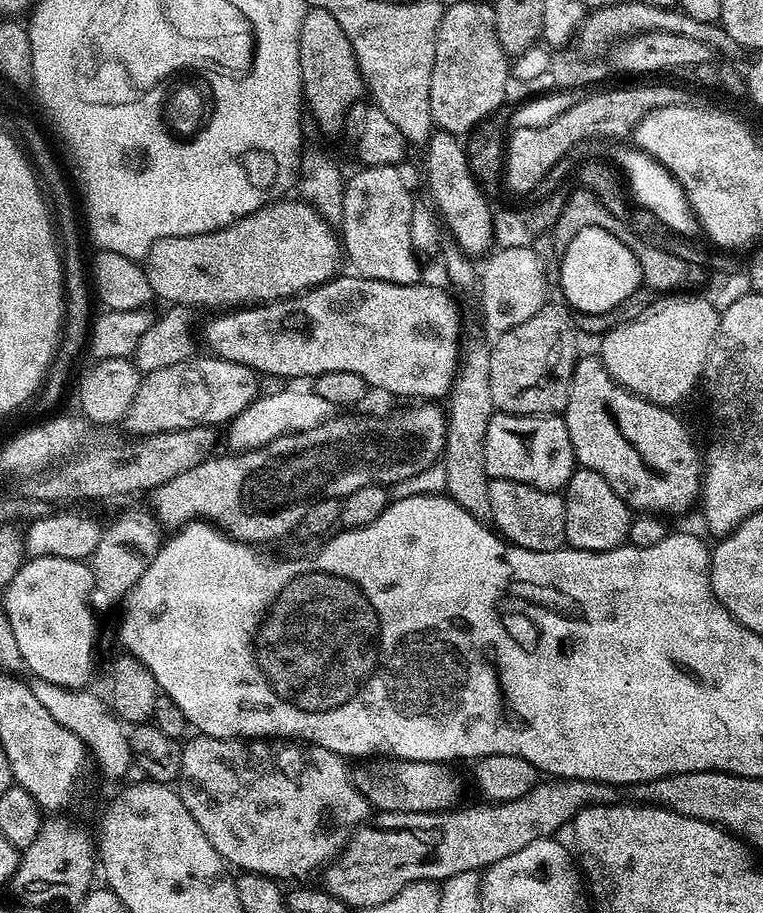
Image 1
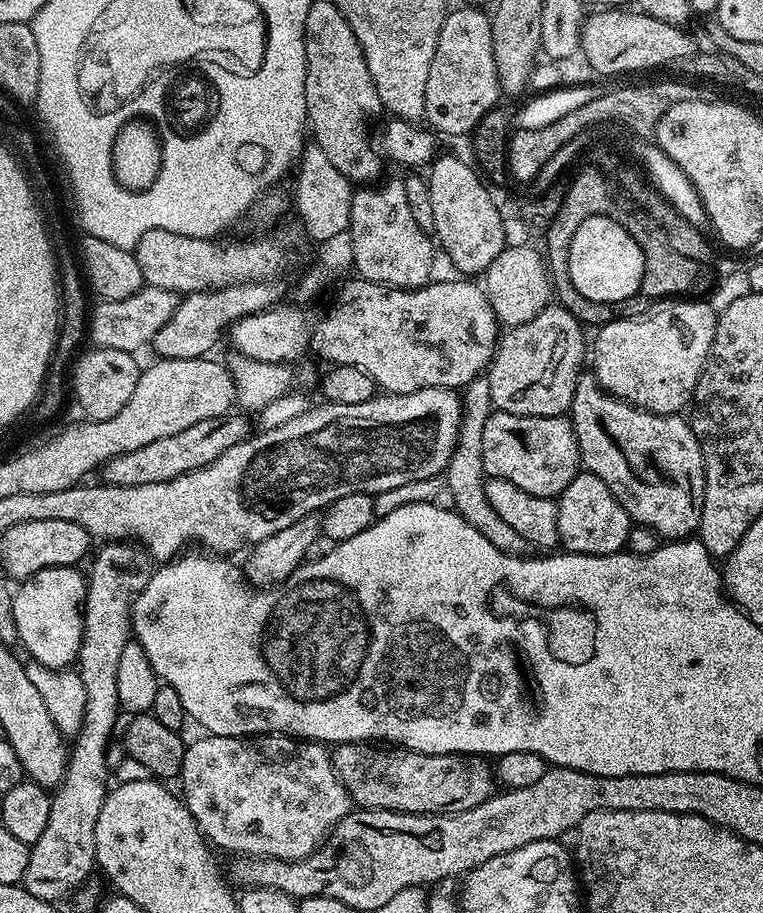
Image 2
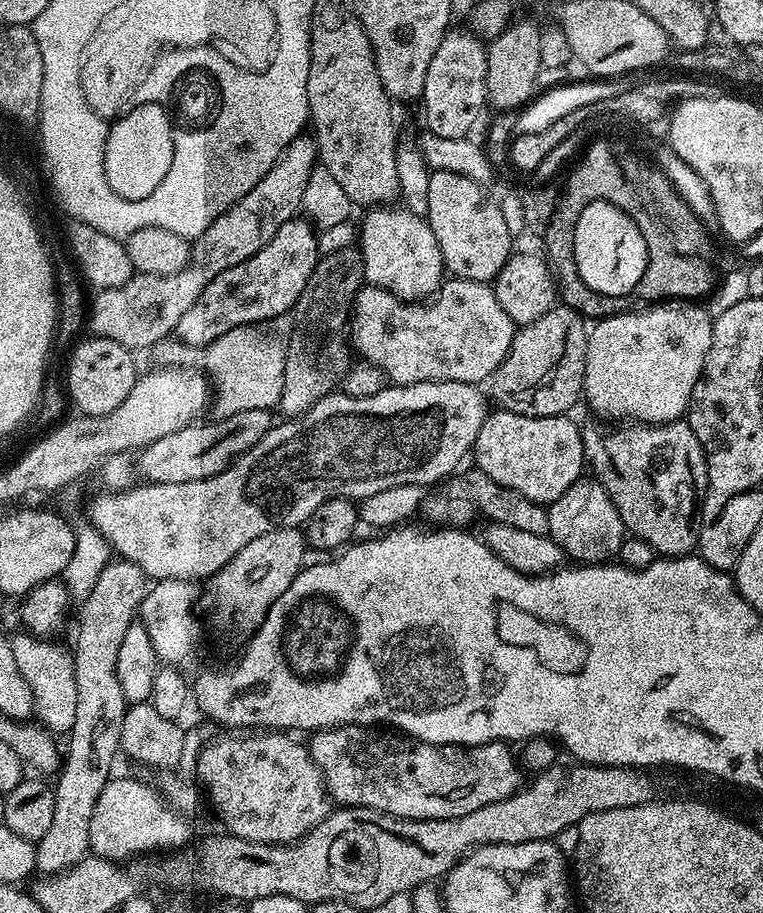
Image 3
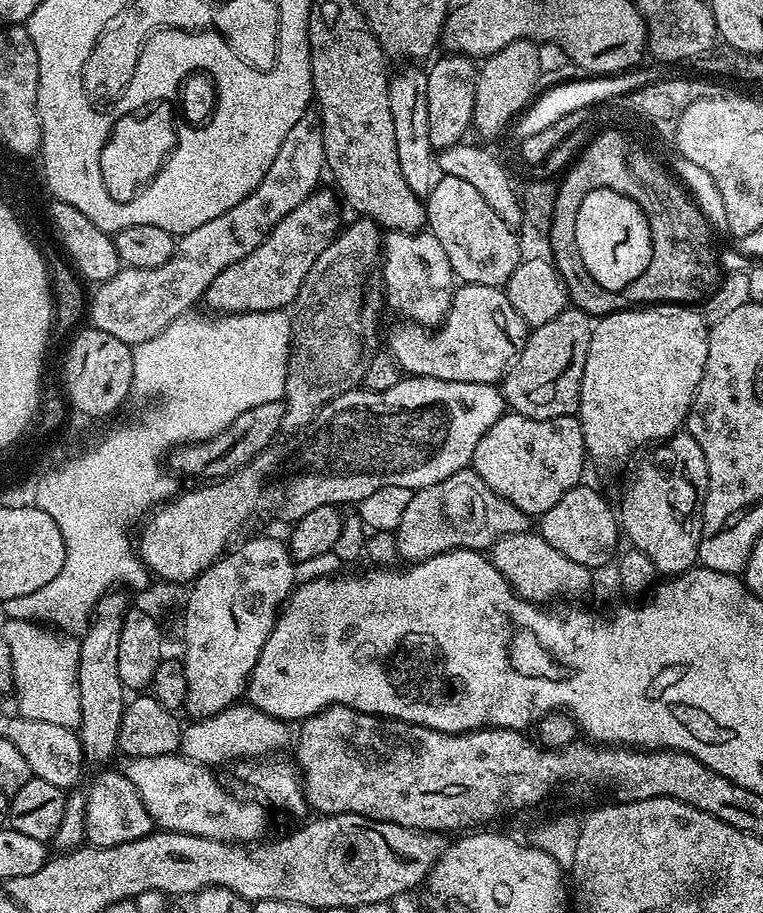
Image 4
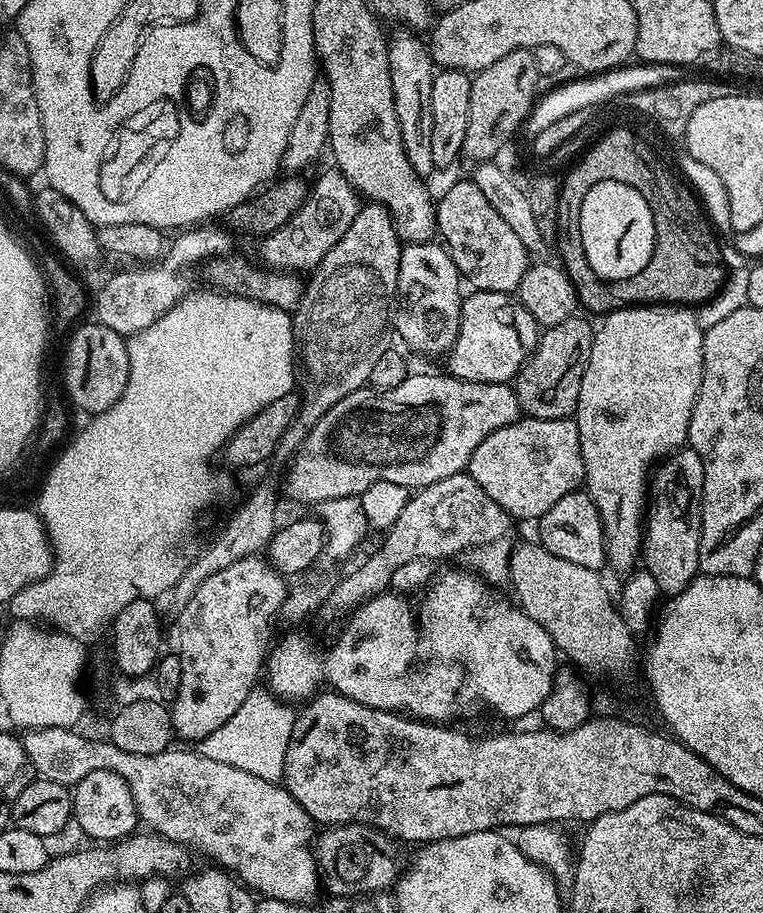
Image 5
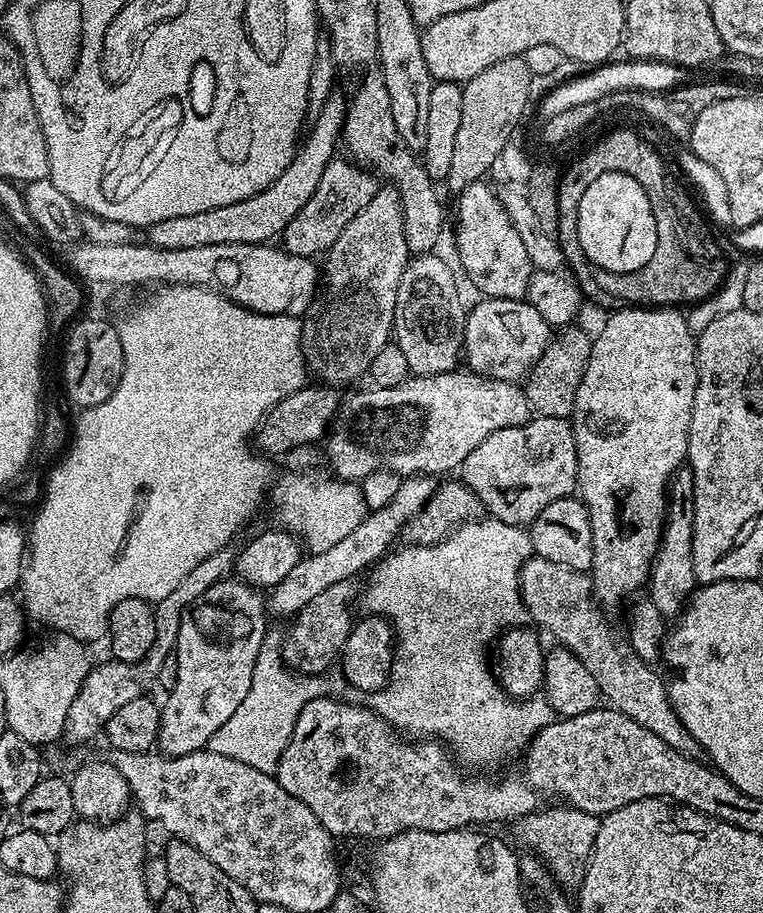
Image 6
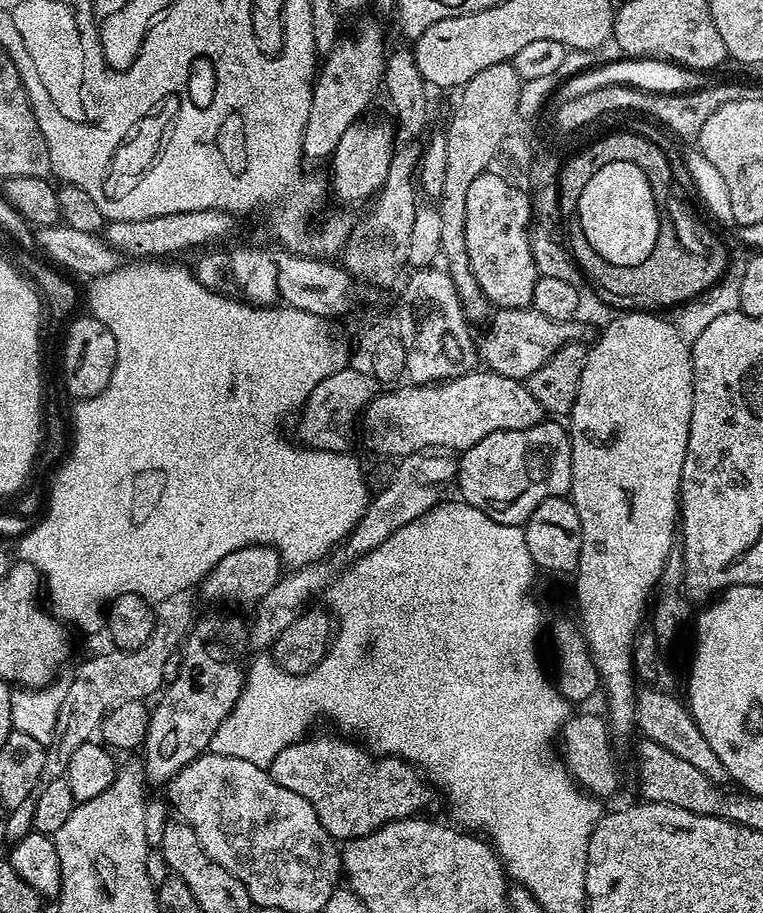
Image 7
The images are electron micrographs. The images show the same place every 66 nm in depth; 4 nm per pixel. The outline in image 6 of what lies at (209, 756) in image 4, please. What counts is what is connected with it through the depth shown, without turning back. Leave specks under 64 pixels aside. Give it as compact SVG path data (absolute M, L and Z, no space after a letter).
M265 642L262 650L258 650L258 662L254 662L254 674L250 678L246 699L223 726L218 726L207 751L246 762L246 766L254 766L254 770L275 773L276 763L282 758L282 750L286 750L290 734L298 722L298 714L306 702L325 695L324 679L323 675L302 676L289 670L278 659L277 649Z

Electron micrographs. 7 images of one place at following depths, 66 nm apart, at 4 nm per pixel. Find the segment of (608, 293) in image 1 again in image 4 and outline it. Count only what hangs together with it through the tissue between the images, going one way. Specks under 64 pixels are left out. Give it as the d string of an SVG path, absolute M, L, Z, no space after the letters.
M609 188L590 190L582 198L582 206L578 206L578 251L582 253L582 262L586 262L586 270L590 270L590 278L598 286L620 292L646 270L652 257L654 235L648 216L637 200Z

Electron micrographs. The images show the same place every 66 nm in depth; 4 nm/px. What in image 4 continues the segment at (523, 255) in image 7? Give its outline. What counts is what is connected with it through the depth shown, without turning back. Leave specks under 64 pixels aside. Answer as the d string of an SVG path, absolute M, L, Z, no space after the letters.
M441 175L434 194L427 196L424 209L428 215L427 231L442 242L442 250L446 250L446 258L450 258L457 281L495 288L507 285L510 274L514 274L522 259L519 235L513 225L502 222L502 218L490 210L486 198L482 198L470 182Z

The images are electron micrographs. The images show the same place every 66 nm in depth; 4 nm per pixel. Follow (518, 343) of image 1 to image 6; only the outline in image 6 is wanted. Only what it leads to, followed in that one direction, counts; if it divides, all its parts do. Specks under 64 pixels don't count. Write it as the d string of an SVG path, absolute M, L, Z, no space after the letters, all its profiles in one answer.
M577 326L559 329L552 341L546 346L542 358L530 369L522 387L536 416L571 417L574 410L574 398L578 394L578 386L582 382L582 374L586 370L586 362L590 358L593 337L587 336Z

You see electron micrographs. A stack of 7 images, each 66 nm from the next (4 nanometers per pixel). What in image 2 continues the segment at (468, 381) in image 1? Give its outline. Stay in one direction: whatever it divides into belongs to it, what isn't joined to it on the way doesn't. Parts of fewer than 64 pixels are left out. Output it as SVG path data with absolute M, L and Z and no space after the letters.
M487 375L475 376L462 392L464 413L460 419L458 442L454 446L454 454L444 471L444 484L452 498L451 505L470 526L485 535L498 550L511 556L523 556L529 551L530 545L518 530L514 530L508 523L502 522L494 506L486 497L485 482L487 480L482 462L482 430L486 430L486 418L493 414L492 399L490 398L490 382Z

